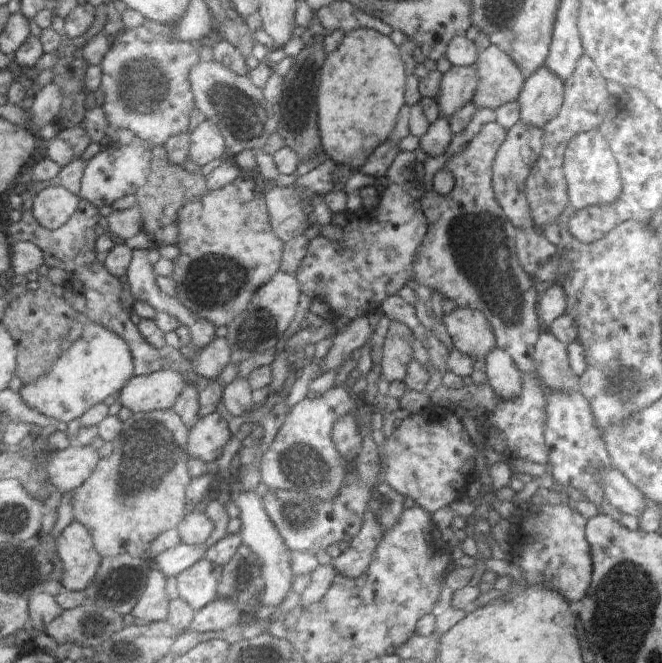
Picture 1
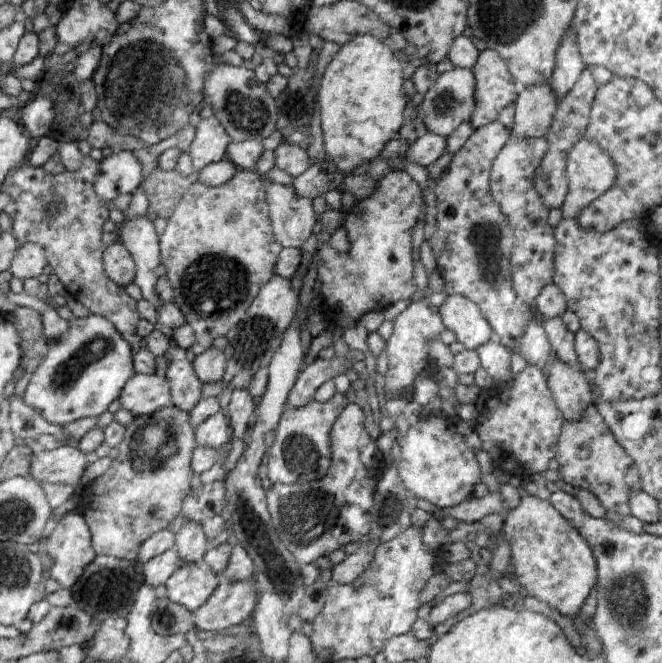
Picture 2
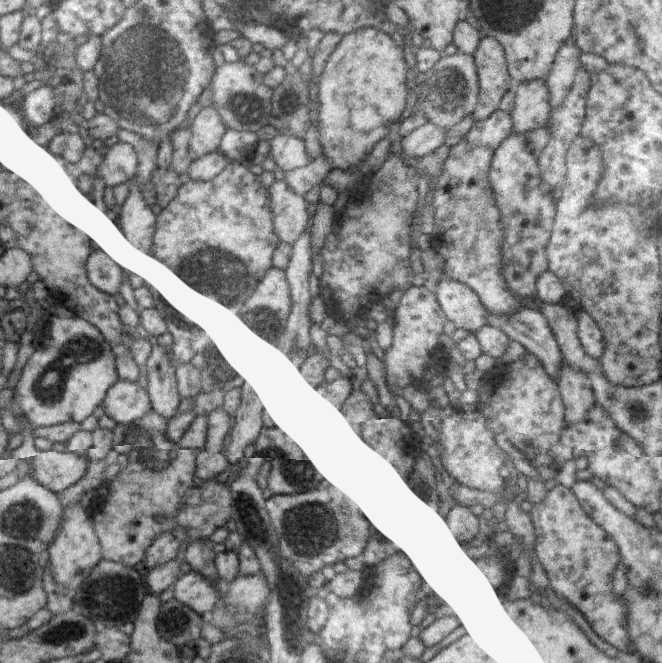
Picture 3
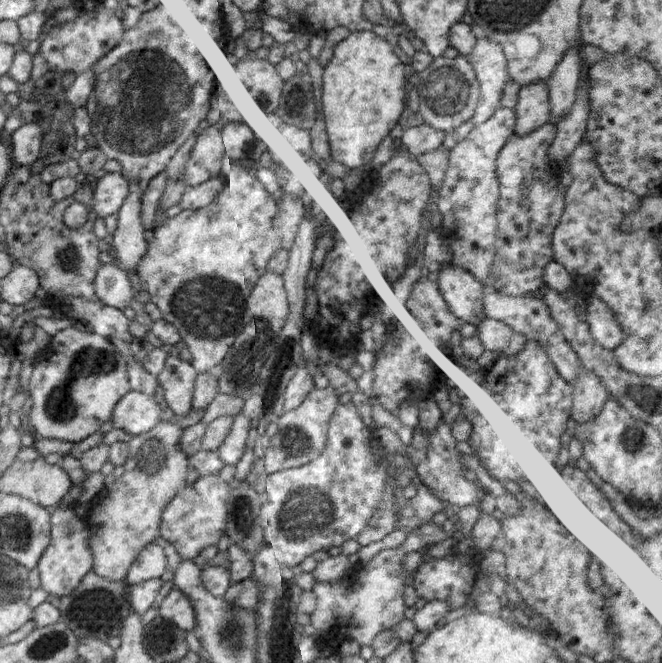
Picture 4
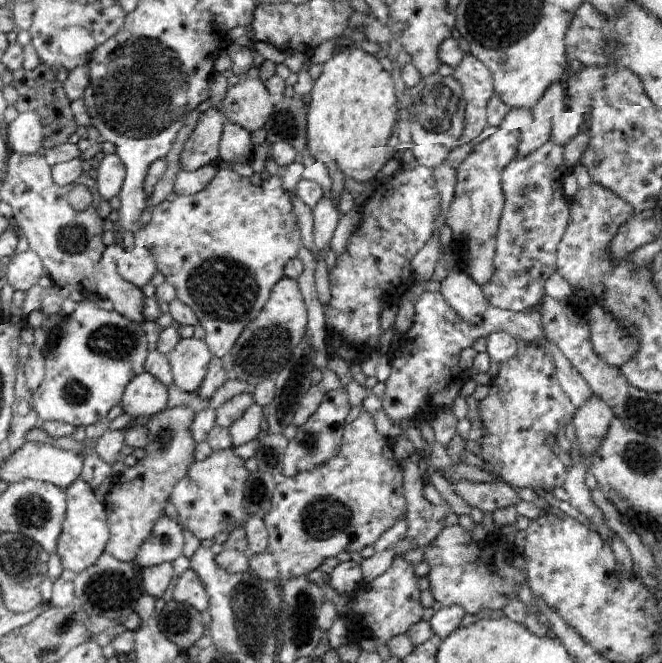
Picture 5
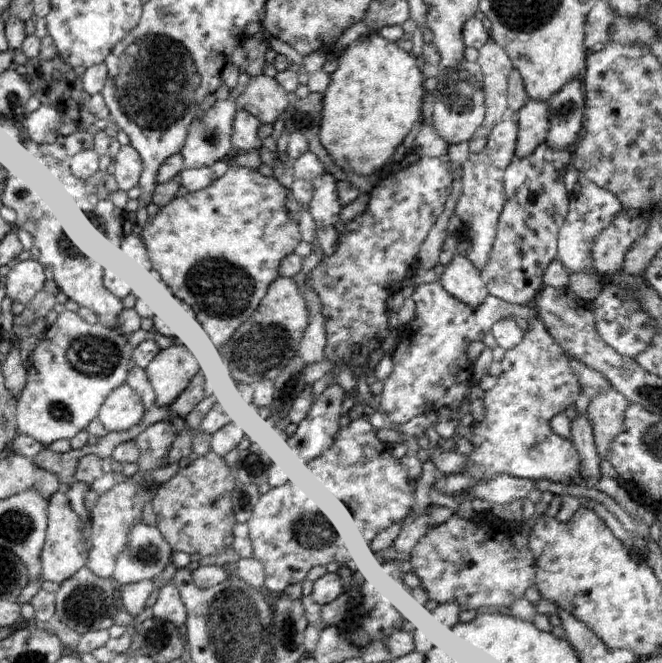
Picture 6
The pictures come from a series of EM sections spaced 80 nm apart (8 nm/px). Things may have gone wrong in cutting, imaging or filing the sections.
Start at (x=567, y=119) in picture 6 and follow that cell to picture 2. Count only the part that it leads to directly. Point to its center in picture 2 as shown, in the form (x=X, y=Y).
(x=569, y=69)

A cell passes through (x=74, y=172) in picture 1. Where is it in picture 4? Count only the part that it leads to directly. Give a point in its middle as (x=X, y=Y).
(x=66, y=260)

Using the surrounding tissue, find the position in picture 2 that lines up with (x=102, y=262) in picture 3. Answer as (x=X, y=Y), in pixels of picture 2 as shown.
(x=120, y=255)

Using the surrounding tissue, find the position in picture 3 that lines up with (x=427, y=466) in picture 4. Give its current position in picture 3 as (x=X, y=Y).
(x=461, y=456)

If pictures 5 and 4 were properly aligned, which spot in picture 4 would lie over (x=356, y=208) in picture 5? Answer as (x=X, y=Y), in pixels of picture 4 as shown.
(x=350, y=196)

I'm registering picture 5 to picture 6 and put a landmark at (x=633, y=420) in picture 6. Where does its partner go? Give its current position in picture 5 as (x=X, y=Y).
(x=622, y=437)

